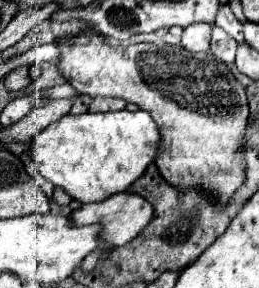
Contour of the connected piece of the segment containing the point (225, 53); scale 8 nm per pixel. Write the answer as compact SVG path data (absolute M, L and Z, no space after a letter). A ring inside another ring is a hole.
M213 28L213 36L211 36L211 52L223 60L225 64L233 64L235 60L235 52L237 52L237 42L221 28Z

